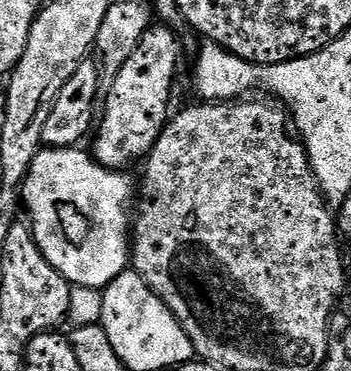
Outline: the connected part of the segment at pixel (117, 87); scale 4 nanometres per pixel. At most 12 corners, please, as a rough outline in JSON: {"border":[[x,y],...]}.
{"border":[[148,27],[106,88],[93,158],[146,160],[167,126],[179,39]]}

